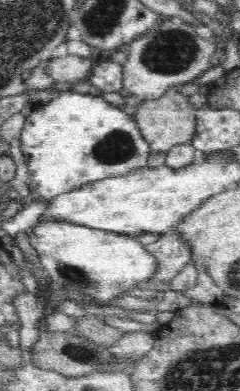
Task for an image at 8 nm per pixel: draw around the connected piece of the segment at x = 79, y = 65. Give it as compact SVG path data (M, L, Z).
M61 53L49 60L46 73L54 82L79 82L87 79L96 62L95 58Z

